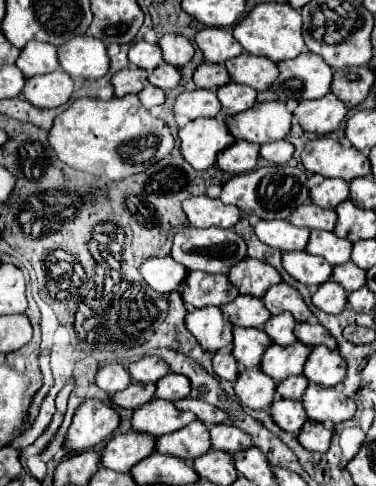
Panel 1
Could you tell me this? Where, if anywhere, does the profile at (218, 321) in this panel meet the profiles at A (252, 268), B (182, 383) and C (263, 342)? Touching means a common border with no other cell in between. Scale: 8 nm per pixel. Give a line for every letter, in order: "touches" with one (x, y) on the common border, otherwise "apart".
A: apart
B: apart
C: touches (233, 336)

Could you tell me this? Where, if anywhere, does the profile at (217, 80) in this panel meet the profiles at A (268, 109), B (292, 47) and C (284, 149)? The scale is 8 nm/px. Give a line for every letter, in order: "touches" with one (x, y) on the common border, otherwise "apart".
A: apart
B: apart
C: apart

